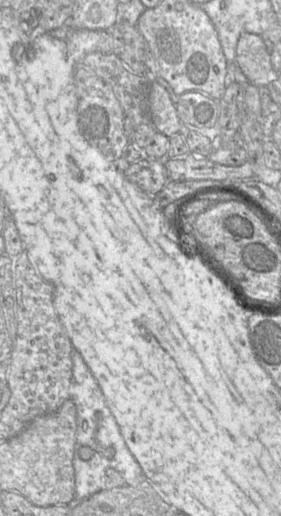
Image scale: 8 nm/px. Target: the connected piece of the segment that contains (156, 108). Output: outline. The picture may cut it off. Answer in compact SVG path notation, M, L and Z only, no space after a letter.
M151 82L150 84L149 109L157 132L168 138L179 132L181 122L175 105L168 92L157 82Z

